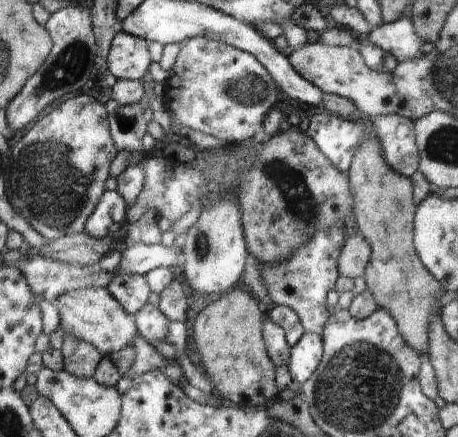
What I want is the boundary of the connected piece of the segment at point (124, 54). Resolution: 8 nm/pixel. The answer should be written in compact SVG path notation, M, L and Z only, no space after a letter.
M125 32L116 33L108 55L108 69L116 80L141 81L150 65L150 53L144 39Z

